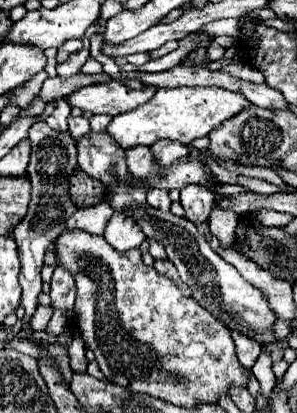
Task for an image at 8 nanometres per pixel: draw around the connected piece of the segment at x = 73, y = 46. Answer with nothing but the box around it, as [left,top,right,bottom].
[58,38,84,62]

